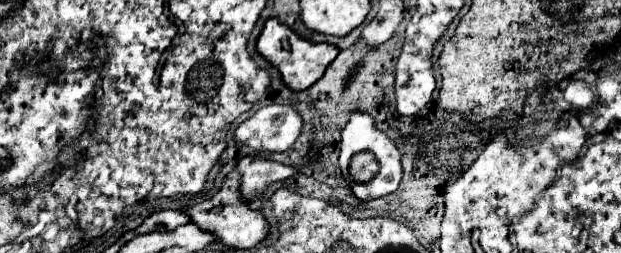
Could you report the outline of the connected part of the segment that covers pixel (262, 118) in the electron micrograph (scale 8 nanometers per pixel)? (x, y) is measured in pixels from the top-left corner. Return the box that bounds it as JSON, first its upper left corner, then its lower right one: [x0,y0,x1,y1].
[235,104,303,152]

